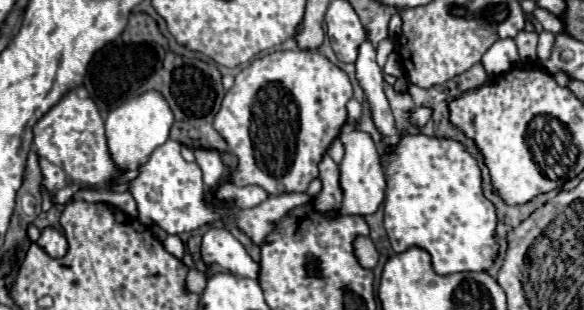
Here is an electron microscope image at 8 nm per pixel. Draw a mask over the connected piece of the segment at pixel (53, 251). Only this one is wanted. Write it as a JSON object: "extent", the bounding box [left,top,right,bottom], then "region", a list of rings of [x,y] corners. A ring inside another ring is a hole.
{"extent":[38,227,68,259],"region":[[[54,227],[42,229],[40,239],[38,239],[38,245],[40,245],[50,257],[54,257],[54,259],[64,257],[66,251],[68,251],[68,241],[66,241],[64,233],[58,231],[58,229],[54,229]]]}

